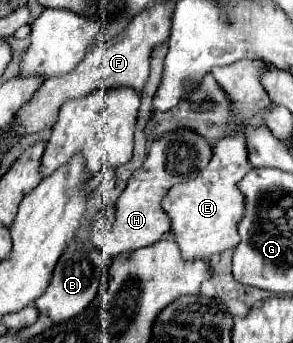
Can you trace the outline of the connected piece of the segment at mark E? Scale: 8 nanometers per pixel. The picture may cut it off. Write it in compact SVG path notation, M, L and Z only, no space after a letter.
M228 135L216 143L212 159L204 171L198 171L194 179L178 183L168 191L166 199L162 201L162 211L170 217L170 235L176 237L184 261L208 261L212 255L238 245L240 237L236 225L244 215L244 197L236 183L250 169L252 165L248 163L244 135Z

